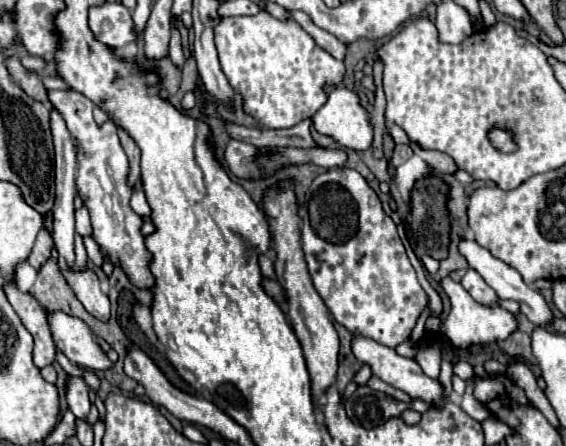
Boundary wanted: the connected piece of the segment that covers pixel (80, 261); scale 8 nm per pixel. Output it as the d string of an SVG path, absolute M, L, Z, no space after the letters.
M75 234L75 264L81 270L87 268L87 252L85 252L85 246L83 246L83 240L79 234Z

